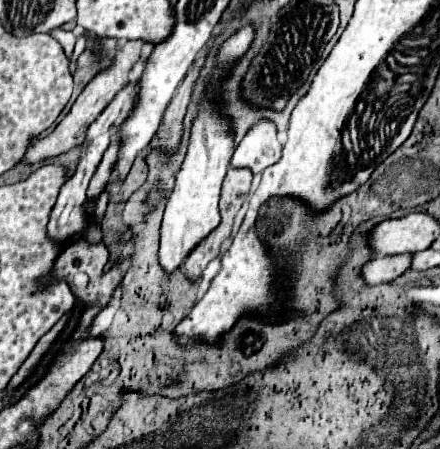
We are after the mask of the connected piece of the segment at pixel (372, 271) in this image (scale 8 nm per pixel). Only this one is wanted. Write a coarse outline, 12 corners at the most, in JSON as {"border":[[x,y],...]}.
{"border":[[411,255],[373,257],[363,265],[367,285],[389,283],[409,269]]}

